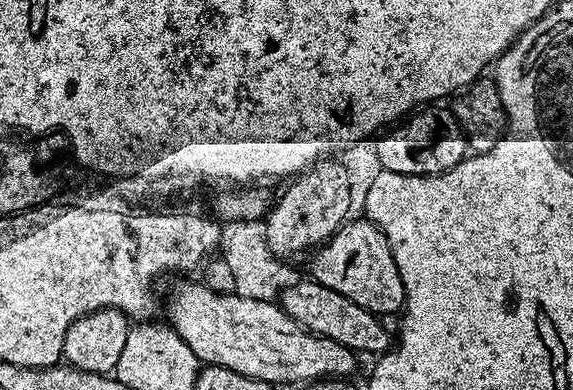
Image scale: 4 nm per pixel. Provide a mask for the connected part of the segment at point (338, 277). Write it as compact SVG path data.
M350 219L328 242L320 245L309 260L308 275L323 286L351 298L355 306L386 318L392 312L400 313L405 307L403 278L395 266L395 258L384 232L369 220Z

